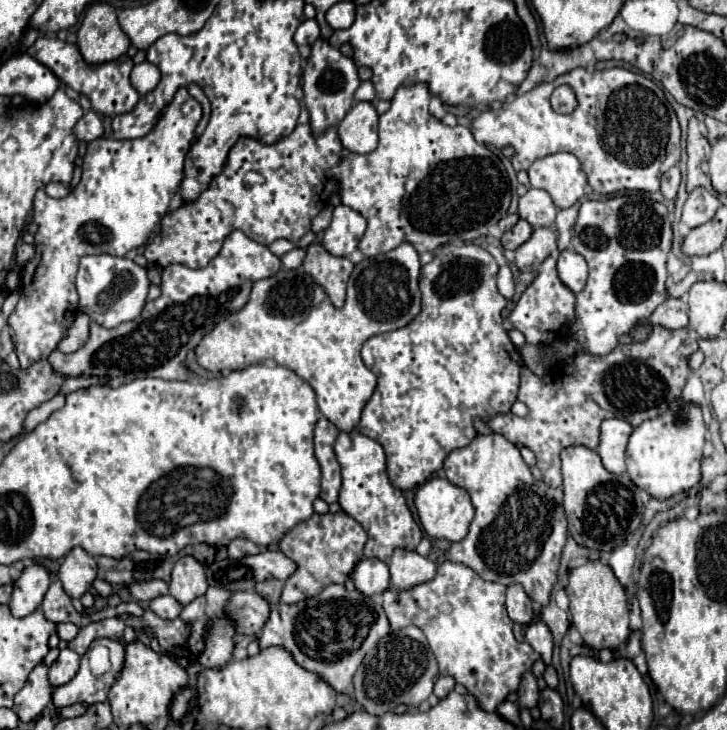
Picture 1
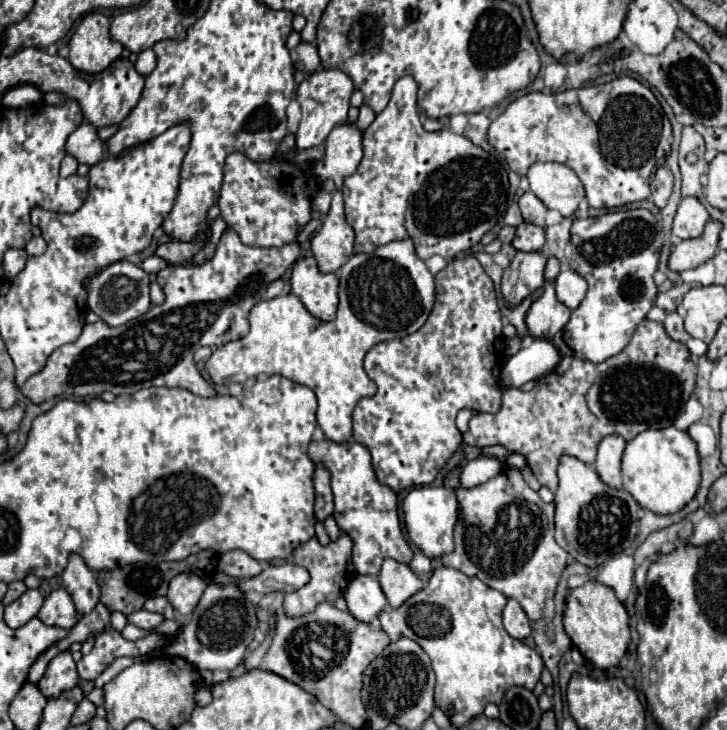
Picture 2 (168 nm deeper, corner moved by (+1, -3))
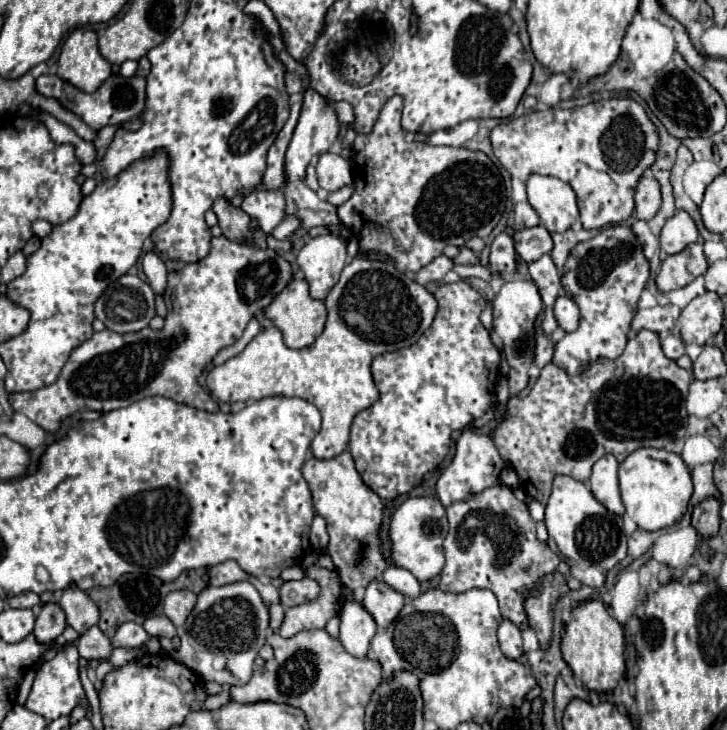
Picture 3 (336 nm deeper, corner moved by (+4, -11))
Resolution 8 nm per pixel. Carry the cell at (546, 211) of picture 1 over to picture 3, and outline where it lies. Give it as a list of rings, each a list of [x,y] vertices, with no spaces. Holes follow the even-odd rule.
[[[521,202],[521,204],[515,206],[515,230],[537,226],[537,224],[539,224],[539,216],[531,208],[529,202]]]

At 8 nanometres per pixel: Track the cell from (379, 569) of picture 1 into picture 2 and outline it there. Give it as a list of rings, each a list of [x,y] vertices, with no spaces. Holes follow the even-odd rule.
[[[360,574],[348,584],[344,598],[348,604],[348,612],[364,624],[374,622],[374,618],[388,604],[384,600],[384,592],[380,592],[378,580],[372,576],[360,576]]]

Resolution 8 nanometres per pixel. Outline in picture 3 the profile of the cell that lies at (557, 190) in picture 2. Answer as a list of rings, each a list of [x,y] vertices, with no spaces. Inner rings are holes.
[[[531,174],[527,180],[527,196],[549,232],[565,232],[579,218],[577,196],[559,178]]]

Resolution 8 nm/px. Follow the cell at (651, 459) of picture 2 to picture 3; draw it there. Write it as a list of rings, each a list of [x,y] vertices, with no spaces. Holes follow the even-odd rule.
[[[637,448],[619,464],[619,488],[627,514],[643,530],[661,530],[681,520],[693,494],[693,480],[687,464],[675,452],[661,448]]]

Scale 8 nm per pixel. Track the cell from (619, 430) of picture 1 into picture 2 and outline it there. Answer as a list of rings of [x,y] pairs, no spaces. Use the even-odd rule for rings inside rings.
[[[606,436],[600,446],[598,446],[598,458],[594,462],[594,470],[602,478],[606,486],[612,488],[622,488],[622,478],[620,478],[620,460],[624,452],[626,440],[622,436]]]

